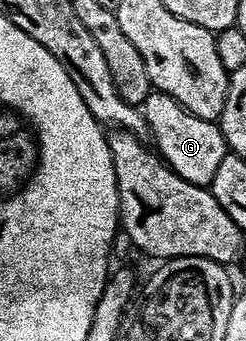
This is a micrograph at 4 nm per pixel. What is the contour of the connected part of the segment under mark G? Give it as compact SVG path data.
M152 89L151 94L145 96L141 109L143 119L147 122L147 134L152 138L150 141L159 157L173 172L177 172L177 176L181 176L181 180L210 187L213 176L217 176L217 167L229 152L218 121L210 122L201 116L193 116L193 112L173 100L173 96L156 89Z

